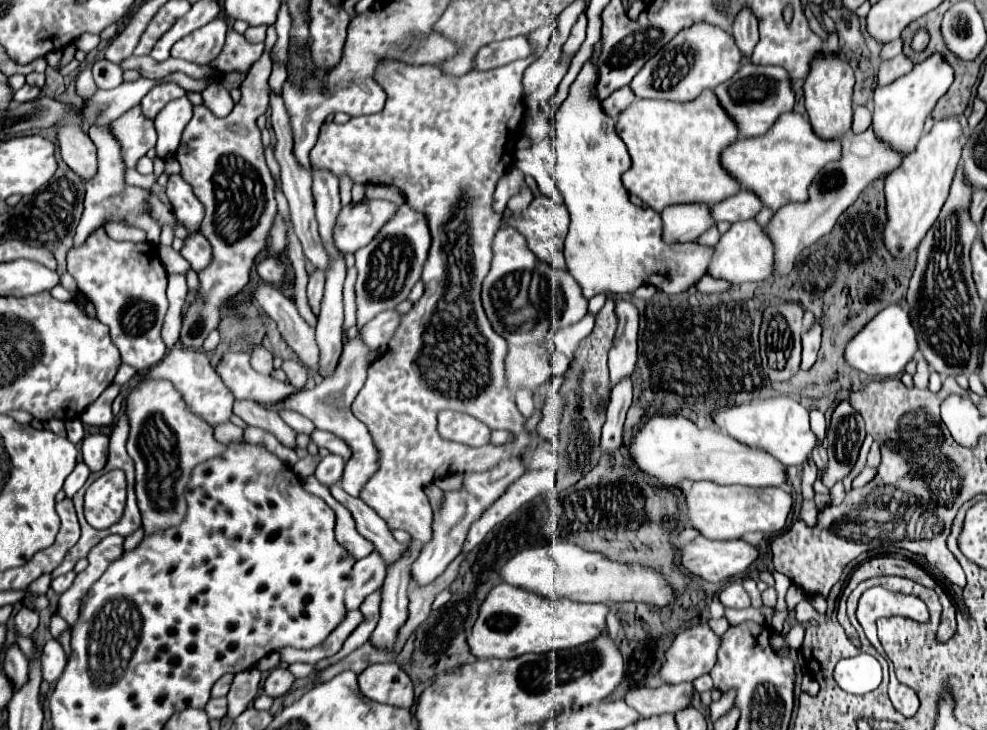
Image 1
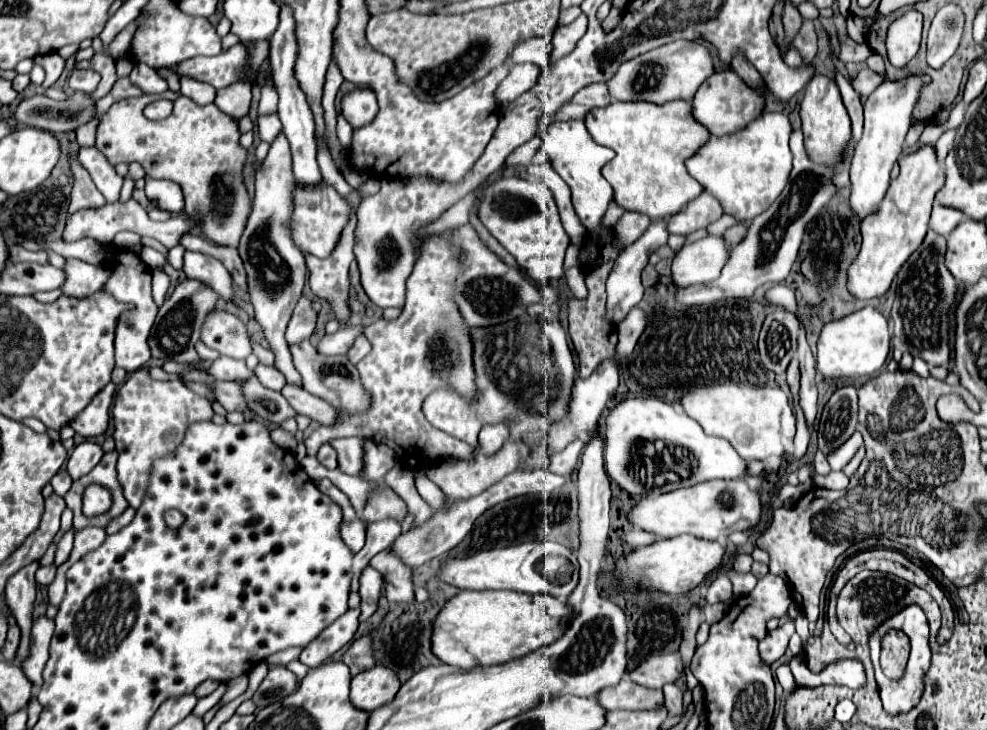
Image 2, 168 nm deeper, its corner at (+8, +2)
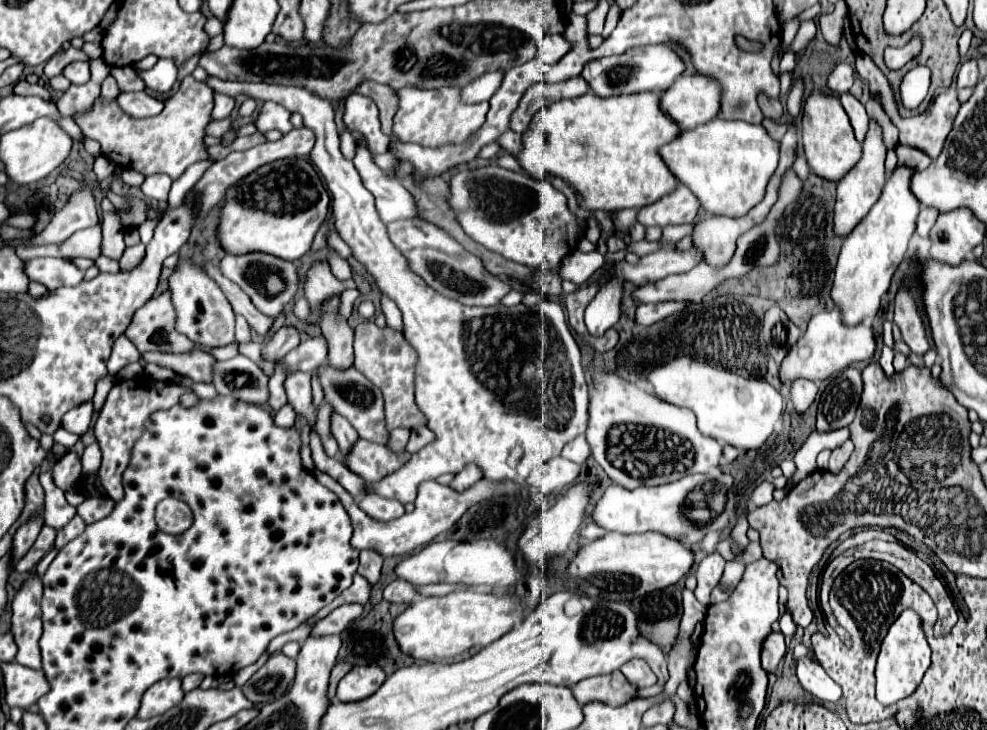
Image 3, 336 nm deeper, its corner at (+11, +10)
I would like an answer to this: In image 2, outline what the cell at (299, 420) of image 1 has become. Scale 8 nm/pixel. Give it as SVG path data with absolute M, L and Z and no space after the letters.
M251 377L245 381L243 385L243 393L249 401L249 409L253 409L253 413L269 423L281 425L287 419L297 417L297 411L291 409L291 405L285 401L285 397L273 389L263 387L257 377Z

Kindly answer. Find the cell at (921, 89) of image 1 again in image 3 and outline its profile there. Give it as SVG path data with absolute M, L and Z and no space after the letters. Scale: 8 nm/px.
M870 121L870 131L862 143L864 155L862 159L850 169L850 173L838 183L838 197L834 205L834 233L838 237L846 237L872 209L872 205L878 201L882 187L884 187L884 159L886 159L886 147L882 143L882 129L876 125L876 121Z

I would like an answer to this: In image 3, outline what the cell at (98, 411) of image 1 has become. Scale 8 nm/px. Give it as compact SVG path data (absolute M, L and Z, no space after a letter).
M88 401L88 403L82 403L68 411L62 419L62 427L70 433L84 435L86 429L90 427L90 421L92 421L92 403Z

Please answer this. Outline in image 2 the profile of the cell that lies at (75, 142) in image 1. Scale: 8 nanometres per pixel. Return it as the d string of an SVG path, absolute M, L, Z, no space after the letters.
M69 155L69 171L71 171L71 177L73 177L73 193L71 193L69 213L83 209L83 207L105 205L105 197L99 193L89 171L81 165L77 155Z

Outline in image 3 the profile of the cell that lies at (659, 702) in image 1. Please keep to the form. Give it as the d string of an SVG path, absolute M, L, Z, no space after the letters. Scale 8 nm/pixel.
M614 671L610 675L598 675L598 677L588 677L570 687L574 693L576 701L580 705L586 705L590 701L602 701L608 705L622 705L630 701L636 693L636 689L622 677L620 671Z

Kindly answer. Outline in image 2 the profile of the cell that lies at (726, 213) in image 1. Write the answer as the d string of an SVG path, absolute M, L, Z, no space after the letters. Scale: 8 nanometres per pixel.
M701 193L701 197L687 203L679 213L669 217L669 231L677 235L689 235L697 229L703 229L723 217L723 205L711 193Z

